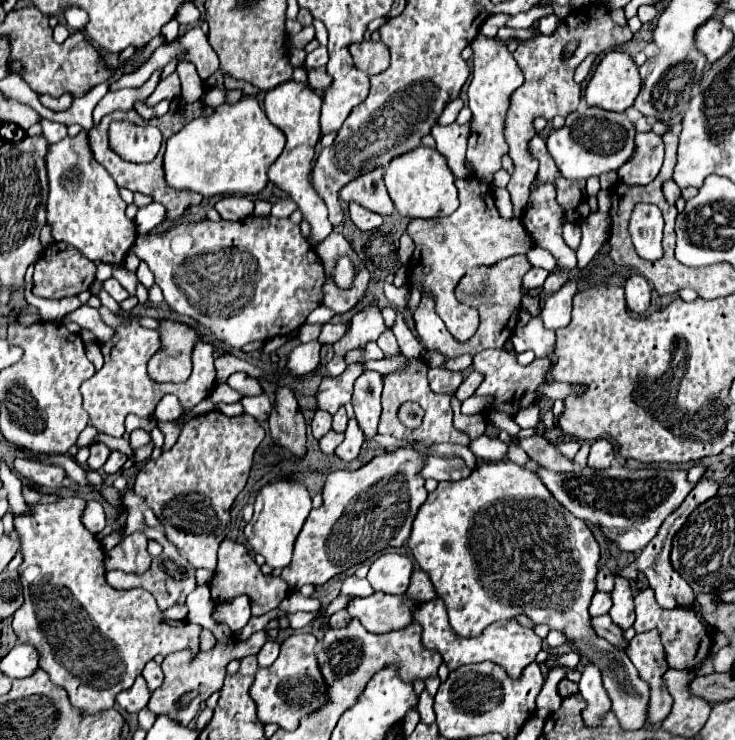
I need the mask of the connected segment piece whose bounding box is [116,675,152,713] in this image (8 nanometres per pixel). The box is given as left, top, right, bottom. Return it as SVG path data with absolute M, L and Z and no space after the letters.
M140 675L140 677L136 677L136 681L134 681L134 685L132 685L130 689L122 691L122 693L116 697L116 703L118 703L124 711L128 711L128 713L138 713L140 709L144 709L144 707L148 705L150 695L152 695L152 693L150 693L150 689L148 689L144 677Z

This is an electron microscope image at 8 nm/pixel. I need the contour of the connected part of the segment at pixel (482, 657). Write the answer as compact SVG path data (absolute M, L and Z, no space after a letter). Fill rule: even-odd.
M440 599L424 601L418 607L414 607L414 623L418 623L422 627L422 645L424 645L424 649L438 651L450 671L454 671L462 665L470 665L470 663L494 661L496 665L500 665L506 671L506 675L510 679L518 679L522 675L522 671L536 659L538 651L542 649L542 639L532 629L520 627L516 623L516 619L510 619L502 625L500 623L490 625L490 629L486 629L478 637L470 637L470 639L468 637L458 637L448 625L446 609L444 609Z

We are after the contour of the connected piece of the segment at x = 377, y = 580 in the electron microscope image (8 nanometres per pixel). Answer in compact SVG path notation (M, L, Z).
M388 551L372 563L366 579L370 581L374 591L402 595L410 583L410 573L412 561L396 551Z

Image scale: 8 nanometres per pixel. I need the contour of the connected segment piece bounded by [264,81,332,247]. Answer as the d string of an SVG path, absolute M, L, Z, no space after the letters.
M286 81L286 83L266 91L266 97L264 97L264 113L266 113L266 117L276 127L280 127L284 131L284 135L286 135L286 147L284 147L282 155L270 165L268 179L274 185L278 185L282 191L290 193L290 197L296 201L298 209L304 215L304 221L310 225L308 243L312 247L322 243L332 233L332 225L328 221L326 205L318 197L318 193L314 193L312 179L310 179L314 147L320 141L320 123L318 123L320 121L320 105L322 105L322 99L316 93L316 89L312 89L308 83L298 83L298 81Z

